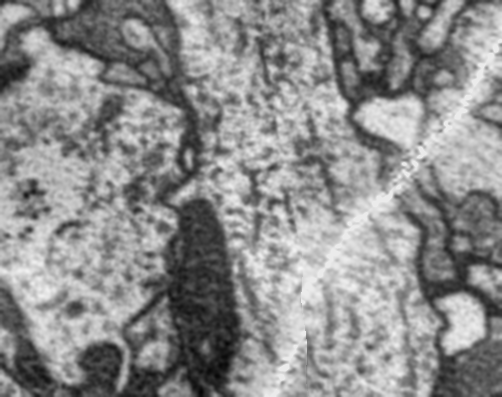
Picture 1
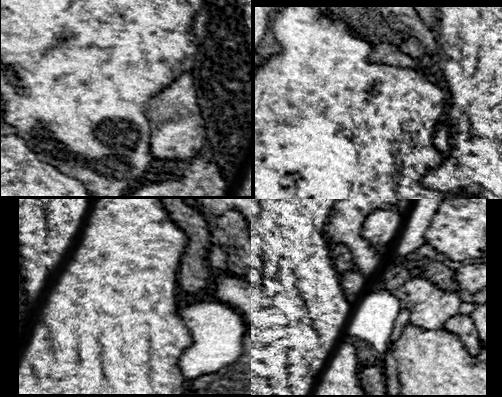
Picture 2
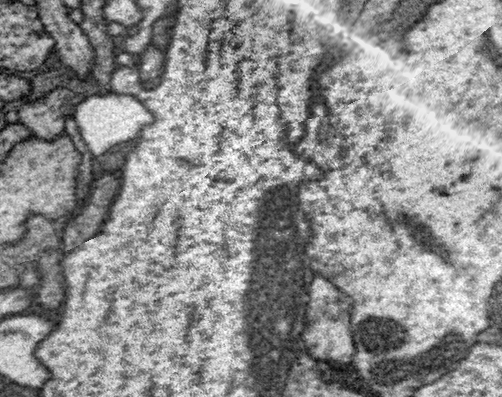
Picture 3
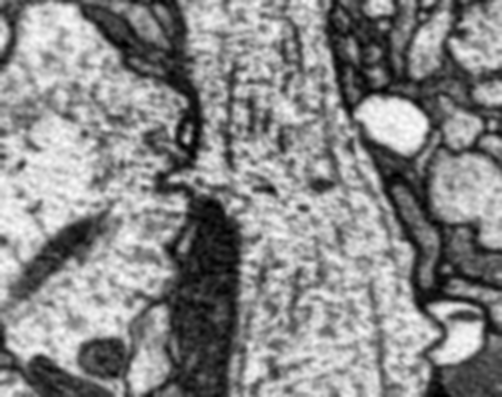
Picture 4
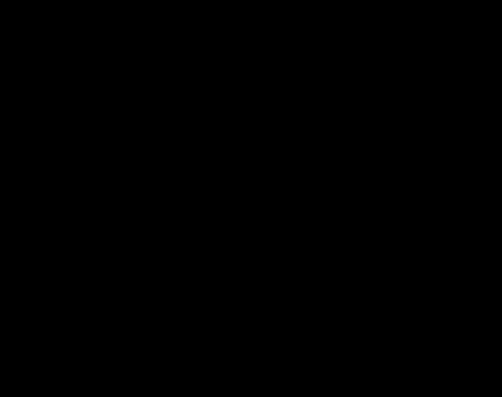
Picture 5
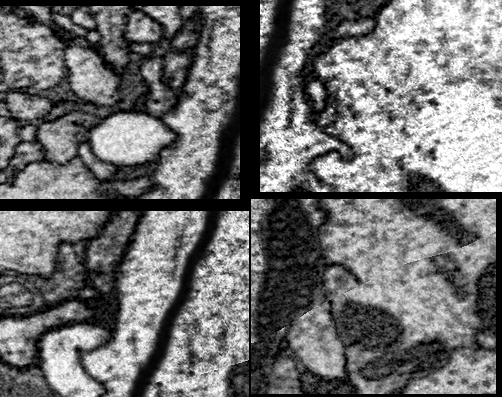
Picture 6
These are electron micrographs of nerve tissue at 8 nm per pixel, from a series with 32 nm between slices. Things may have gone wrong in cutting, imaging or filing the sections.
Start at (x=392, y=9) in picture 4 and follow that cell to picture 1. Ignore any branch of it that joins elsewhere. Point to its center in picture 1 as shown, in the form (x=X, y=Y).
(x=378, y=9)

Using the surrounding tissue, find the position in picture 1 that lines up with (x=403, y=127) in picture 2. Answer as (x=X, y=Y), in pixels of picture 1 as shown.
(x=144, y=144)

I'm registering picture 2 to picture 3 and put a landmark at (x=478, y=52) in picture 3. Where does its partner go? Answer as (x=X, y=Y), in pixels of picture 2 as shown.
(x=277, y=52)

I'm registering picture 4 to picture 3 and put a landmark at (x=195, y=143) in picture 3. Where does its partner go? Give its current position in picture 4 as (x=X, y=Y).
(x=311, y=166)

